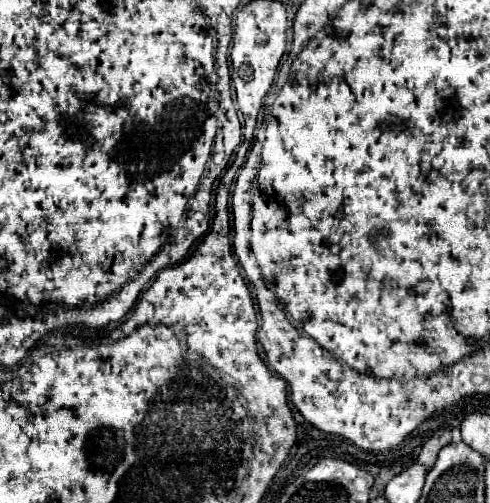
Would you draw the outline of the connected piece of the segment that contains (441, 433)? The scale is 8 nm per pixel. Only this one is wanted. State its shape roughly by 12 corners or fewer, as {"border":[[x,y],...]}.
{"border":[[439,428],[425,442],[419,462],[431,468],[451,442],[451,428]]}

